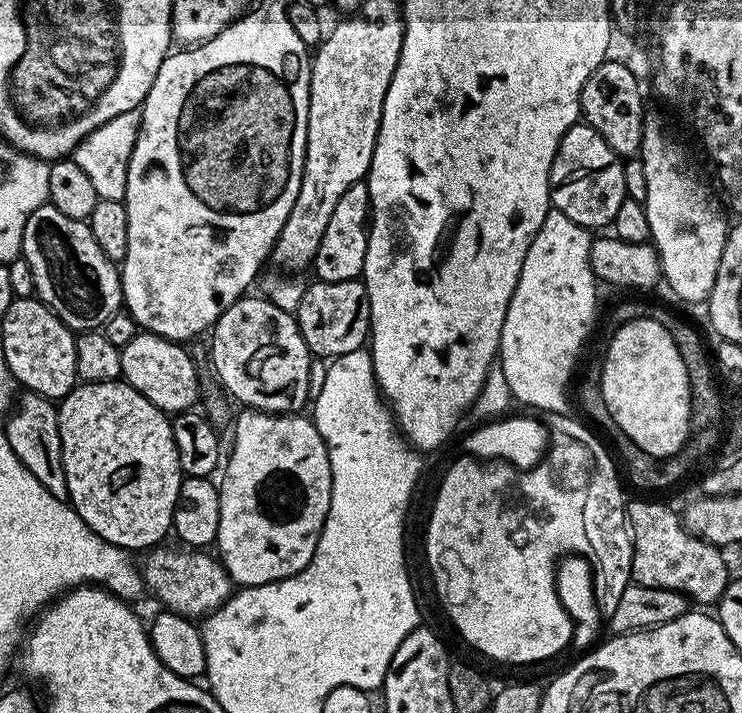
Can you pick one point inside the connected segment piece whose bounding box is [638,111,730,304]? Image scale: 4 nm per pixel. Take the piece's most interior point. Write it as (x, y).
(688, 229)

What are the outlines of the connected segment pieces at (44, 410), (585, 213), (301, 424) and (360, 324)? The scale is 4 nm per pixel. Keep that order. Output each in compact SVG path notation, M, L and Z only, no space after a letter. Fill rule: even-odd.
M30 391L23 393L24 397L17 399L14 411L7 417L6 427L8 441L14 454L54 494L54 498L62 501L68 500L68 487L66 486L66 470L62 466L62 438L58 430L58 408L53 401ZM13 415L13 416L12 416ZM12 416L12 417L11 417Z
M577 122L562 138L548 179L548 199L566 218L578 222L584 228L607 229L618 214L618 206L626 199L624 191L624 160L602 142L590 125Z
M255 410L241 411L236 420L236 433L232 436L232 453L227 453L226 463L223 465L224 481L219 481L220 490L220 517L218 518L218 534L216 535L215 551L218 550L218 559L228 571L228 577L233 585L240 588L253 588L263 584L277 584L279 580L290 578L298 574L314 558L314 550L318 546L318 538L324 529L326 514L330 510L332 497L332 475L330 474L330 454L326 450L326 442L322 434L318 434L316 423L304 414L277 414L275 412L258 412Z
M313 279L305 287L302 302L295 310L296 325L313 357L335 358L365 347L370 336L370 302L363 279L326 282Z

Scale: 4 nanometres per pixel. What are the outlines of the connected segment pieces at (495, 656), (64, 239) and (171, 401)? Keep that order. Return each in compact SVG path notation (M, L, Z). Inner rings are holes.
M560 432L551 437L546 455L532 468L523 469L505 462L481 462L476 458L466 458L468 460L458 461L445 474L444 481L440 484L440 493L436 496L436 505L432 508L432 517L428 520L428 568L432 571L432 580L436 583L436 592L440 595L440 604L444 607L445 614L452 619L452 624L460 631L461 638L466 643L473 644L482 655L489 656L492 660L505 660L508 664L532 664L535 660L548 660L572 644L574 621L569 618L568 610L560 601L556 589L557 567L561 559L569 554L583 556L589 565L596 567L597 564L601 574L609 576L616 583L617 589L627 588L633 583L632 534L628 527L626 499L624 500L624 492L620 489L622 476L613 453L605 448L596 440L587 444L576 436L567 436L566 433Z
M51 202L44 204L26 222L22 259L34 274L36 296L63 324L73 330L100 330L122 308L122 289L117 265L102 254L87 223L66 218Z
M141 331L120 350L124 383L138 390L142 398L166 414L195 409L201 399L200 376L196 373L196 364L192 361L191 354L184 348L187 347L183 343L156 336L153 332Z

